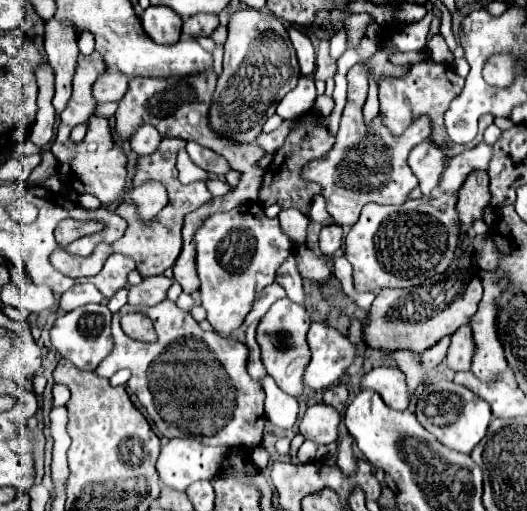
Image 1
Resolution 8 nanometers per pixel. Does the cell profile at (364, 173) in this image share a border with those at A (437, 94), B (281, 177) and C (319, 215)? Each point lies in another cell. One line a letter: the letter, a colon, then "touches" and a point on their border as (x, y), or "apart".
A: touches (408, 125)
B: touches (315, 159)
C: touches (325, 205)

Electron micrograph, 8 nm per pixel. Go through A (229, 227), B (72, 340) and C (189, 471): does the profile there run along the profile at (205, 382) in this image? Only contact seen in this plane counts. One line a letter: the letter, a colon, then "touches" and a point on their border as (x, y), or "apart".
A: touches (221, 334)
B: touches (111, 346)
C: touches (201, 441)

